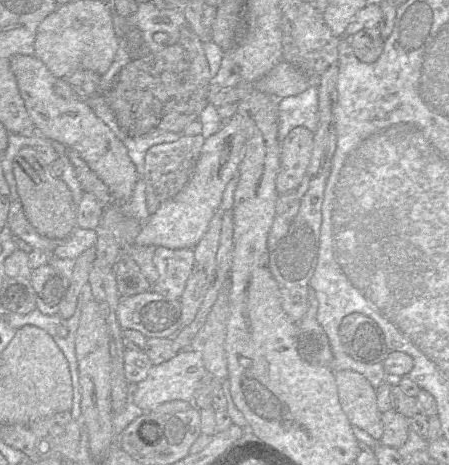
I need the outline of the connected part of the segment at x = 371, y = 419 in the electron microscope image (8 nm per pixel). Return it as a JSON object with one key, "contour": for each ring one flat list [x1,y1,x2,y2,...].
{"contour":[[342,370,335,373,340,405,352,426,366,431,374,439,380,441,383,435,381,412,377,405,376,389,360,373,352,370]]}

